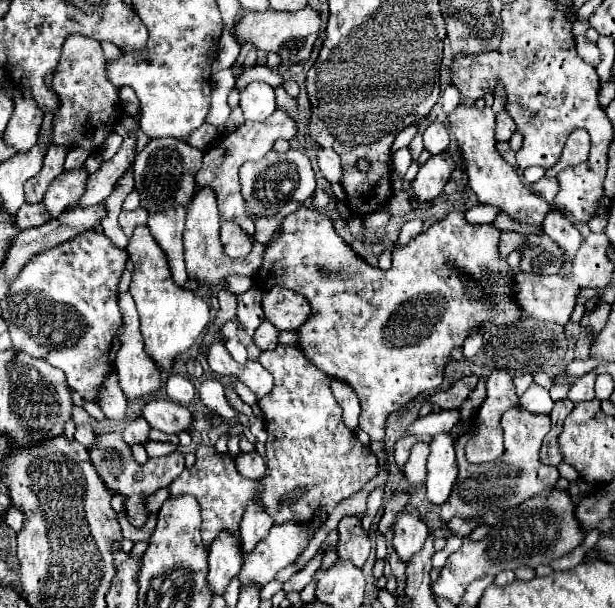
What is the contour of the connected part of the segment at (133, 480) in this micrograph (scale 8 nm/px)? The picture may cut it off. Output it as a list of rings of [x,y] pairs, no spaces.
[[[116,432],[98,437],[90,445],[88,451],[90,451],[90,459],[94,463],[94,469],[98,471],[104,485],[114,493],[124,495],[126,517],[138,529],[144,527],[144,523],[148,521],[148,511],[144,507],[146,497],[156,493],[160,487],[168,487],[170,481],[174,481],[174,477],[178,477],[184,469],[184,453],[182,451],[174,451],[166,457],[154,457],[154,459],[148,459],[144,465],[138,465],[133,458],[131,447],[123,440],[122,435]]]

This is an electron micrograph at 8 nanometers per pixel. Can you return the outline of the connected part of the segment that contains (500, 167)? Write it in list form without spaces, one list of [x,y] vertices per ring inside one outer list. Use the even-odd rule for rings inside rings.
[[[458,105],[448,115],[448,125],[456,137],[460,155],[466,161],[466,175],[468,175],[470,187],[476,193],[478,201],[482,205],[500,207],[516,221],[542,223],[544,215],[550,211],[550,205],[542,197],[536,197],[528,187],[524,187],[516,169],[508,161],[504,161],[504,157],[496,149],[496,139],[494,139],[496,123],[494,123],[494,113],[490,111],[490,107],[477,109],[475,106]]]

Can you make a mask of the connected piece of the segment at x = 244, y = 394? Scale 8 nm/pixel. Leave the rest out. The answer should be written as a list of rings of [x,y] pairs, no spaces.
[[[239,380],[236,381],[235,391],[238,396],[251,407],[252,405],[255,405],[258,401],[256,395]]]

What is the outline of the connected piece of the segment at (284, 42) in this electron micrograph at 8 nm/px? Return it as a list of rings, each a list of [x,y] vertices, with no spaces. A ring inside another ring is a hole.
[[[310,5],[292,13],[270,9],[268,13],[246,13],[244,19],[236,23],[236,35],[240,45],[250,41],[256,45],[256,49],[278,53],[284,63],[298,63],[308,59],[318,39],[318,29],[320,29],[320,11],[316,11]]]

